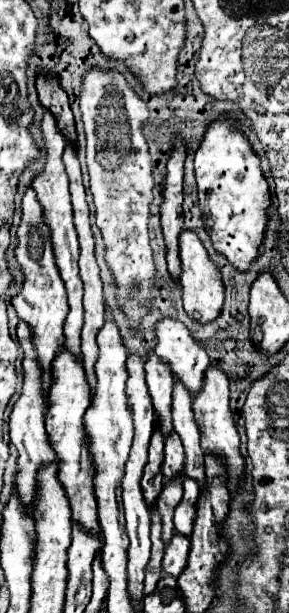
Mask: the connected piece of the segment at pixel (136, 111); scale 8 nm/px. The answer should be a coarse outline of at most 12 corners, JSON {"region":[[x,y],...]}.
{"region":[[92,66],[78,100],[96,224],[132,328],[156,274],[150,108]]}

